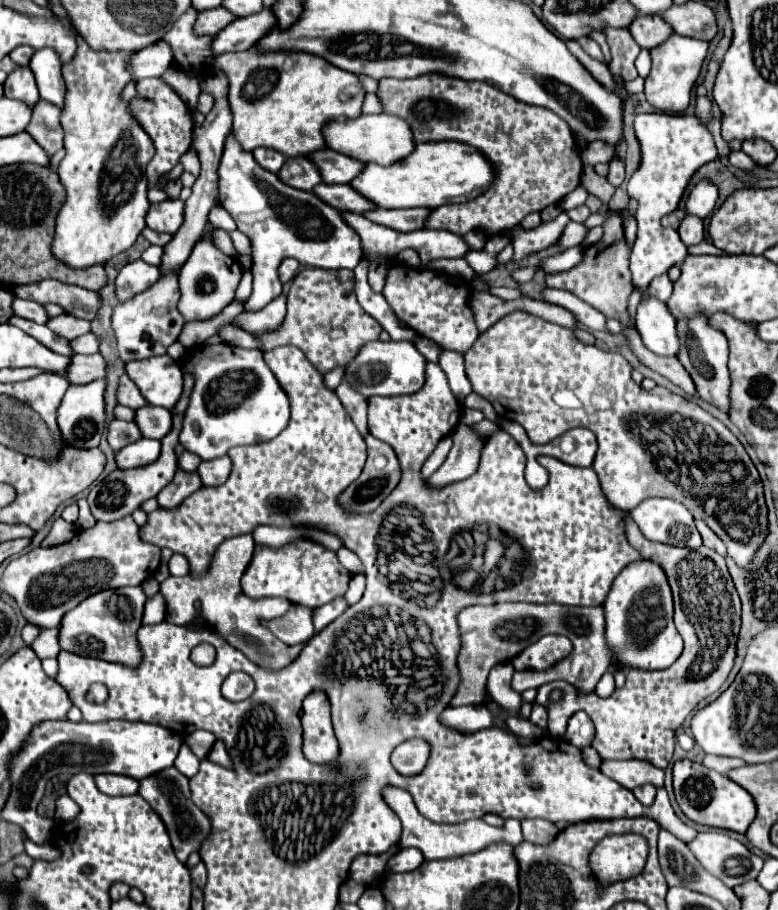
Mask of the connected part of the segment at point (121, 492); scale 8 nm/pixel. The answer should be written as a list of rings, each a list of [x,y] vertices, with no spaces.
[[[183,414],[173,416],[172,433],[162,439],[162,453],[156,459],[156,463],[144,465],[144,467],[136,467],[136,469],[116,469],[100,485],[92,487],[92,491],[88,495],[88,503],[90,503],[92,515],[98,521],[116,521],[116,519],[122,519],[126,515],[132,515],[146,499],[156,497],[172,481],[172,477],[174,477],[174,473],[178,469],[178,457],[174,448],[176,443],[178,443],[182,423]]]

